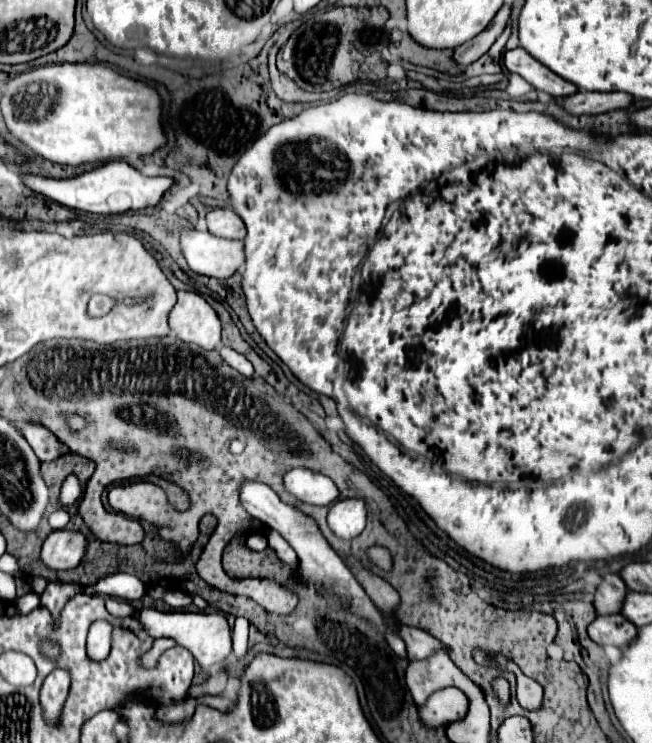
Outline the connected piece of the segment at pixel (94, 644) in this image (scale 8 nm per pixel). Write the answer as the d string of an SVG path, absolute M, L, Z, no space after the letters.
M105 620L92 623L87 635L87 654L96 661L103 661L111 650L112 626Z

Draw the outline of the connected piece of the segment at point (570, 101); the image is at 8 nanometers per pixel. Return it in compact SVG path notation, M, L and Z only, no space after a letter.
M579 90L577 94L561 98L557 102L561 104L561 108L567 114L581 116L581 114L603 114L603 112L617 110L617 108L627 108L633 102L633 98L623 92L585 92L585 90Z

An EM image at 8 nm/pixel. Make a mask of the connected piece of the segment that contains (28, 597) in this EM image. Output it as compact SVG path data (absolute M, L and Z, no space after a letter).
M35 592L23 594L21 598L15 600L15 606L17 606L17 610L19 610L21 614L23 614L23 612L31 612L33 608L39 606L39 594L35 594Z

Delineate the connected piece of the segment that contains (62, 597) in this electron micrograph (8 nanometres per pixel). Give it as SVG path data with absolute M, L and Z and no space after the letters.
M51 582L47 586L47 590L41 594L41 606L45 606L55 620L59 620L59 612L65 604L65 600L69 600L71 596L79 594L81 586L77 584L63 584L63 582Z

